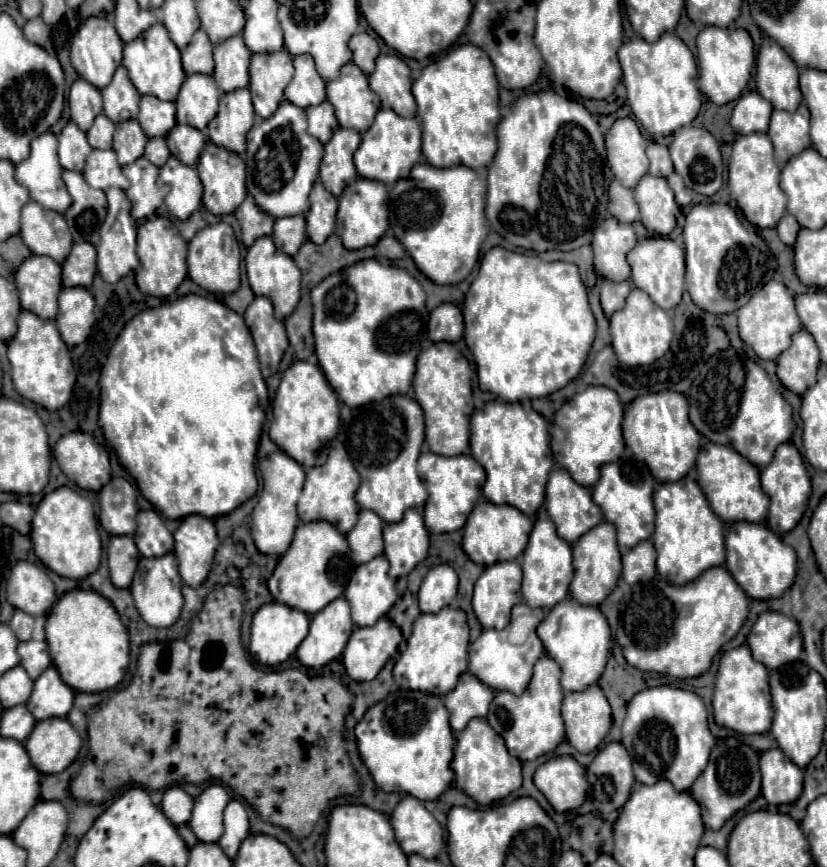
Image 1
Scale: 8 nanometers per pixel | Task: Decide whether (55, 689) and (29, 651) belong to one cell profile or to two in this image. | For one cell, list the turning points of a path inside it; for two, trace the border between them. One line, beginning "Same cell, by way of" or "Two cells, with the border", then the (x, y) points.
Two cells, with the border (34, 681), (39, 679), (39, 677), (42, 675), (42, 672), (44, 672), (44, 670), (46, 670), (48, 666), (53, 665)

